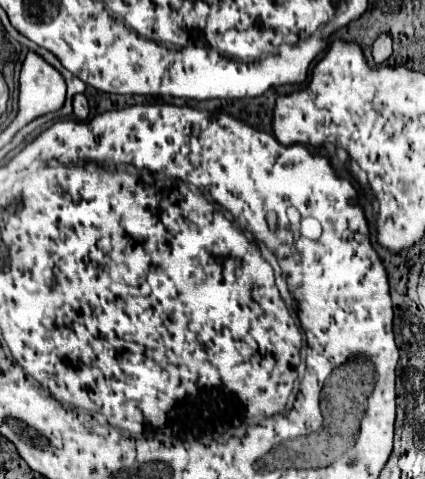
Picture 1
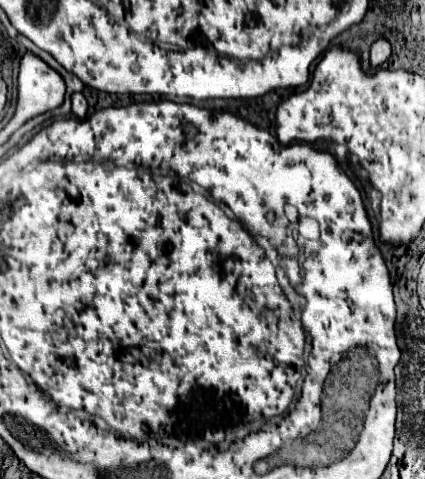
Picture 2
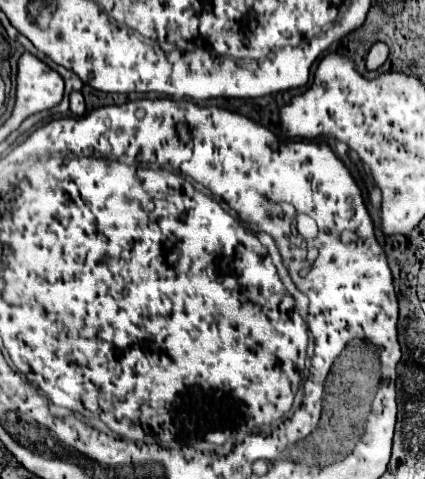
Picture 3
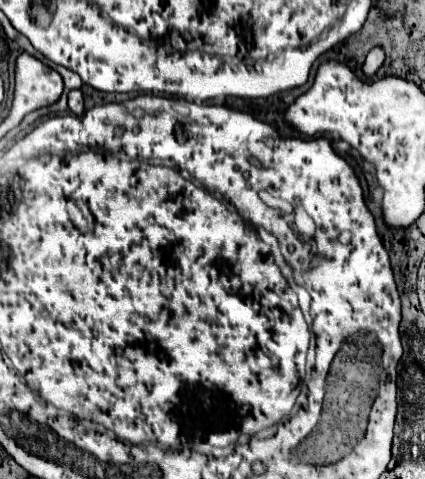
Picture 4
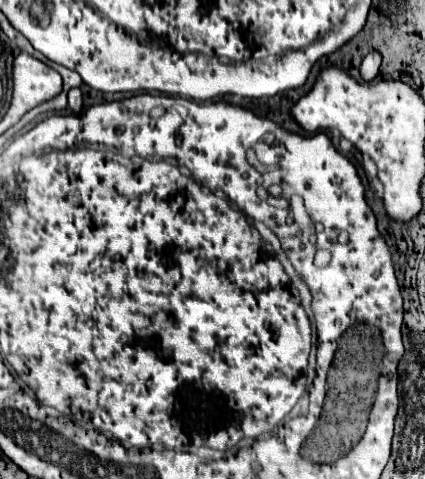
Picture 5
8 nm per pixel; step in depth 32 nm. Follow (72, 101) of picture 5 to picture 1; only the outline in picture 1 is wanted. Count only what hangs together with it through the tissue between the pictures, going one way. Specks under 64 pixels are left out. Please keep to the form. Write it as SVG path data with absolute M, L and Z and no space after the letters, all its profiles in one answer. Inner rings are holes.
M76 94L74 96L74 116L78 120L86 120L90 114L90 108L88 108L88 100L84 94Z

